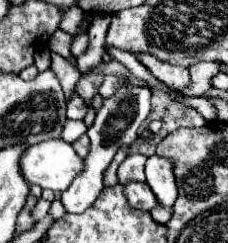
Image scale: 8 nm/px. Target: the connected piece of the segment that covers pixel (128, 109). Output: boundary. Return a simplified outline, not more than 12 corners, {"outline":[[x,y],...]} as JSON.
{"outline":[[121,84],[87,130],[83,170],[61,196],[85,212],[121,146],[137,140],[151,90]]}

